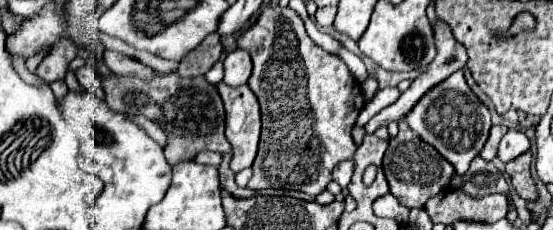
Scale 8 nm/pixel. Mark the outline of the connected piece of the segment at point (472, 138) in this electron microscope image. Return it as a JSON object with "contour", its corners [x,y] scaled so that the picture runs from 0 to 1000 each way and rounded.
{"contour":[[[835,313],[817,322],[817,339],[810,339],[810,357],[799,357],[796,374],[785,374],[749,470],[745,496],[738,496],[734,539],[774,626],[781,626],[810,704],[814,704],[826,757],[841,757],[857,687],[868,670],[868,652],[875,643],[879,609],[882,609],[882,574],[886,574],[886,478],[857,417],[857,400],[850,391],[850,374],[839,348]]]}

